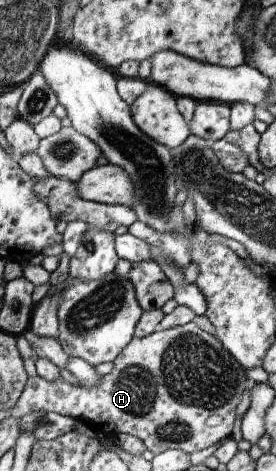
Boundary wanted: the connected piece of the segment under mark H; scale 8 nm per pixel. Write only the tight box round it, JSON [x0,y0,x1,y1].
[17,321,242,455]

